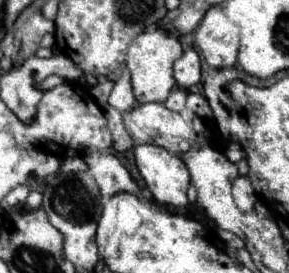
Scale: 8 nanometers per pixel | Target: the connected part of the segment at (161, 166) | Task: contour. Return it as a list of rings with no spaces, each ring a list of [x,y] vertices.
[[[137,144],[134,158],[153,198],[163,205],[173,204],[179,214],[187,213],[187,186],[191,178],[185,160],[159,144]]]

